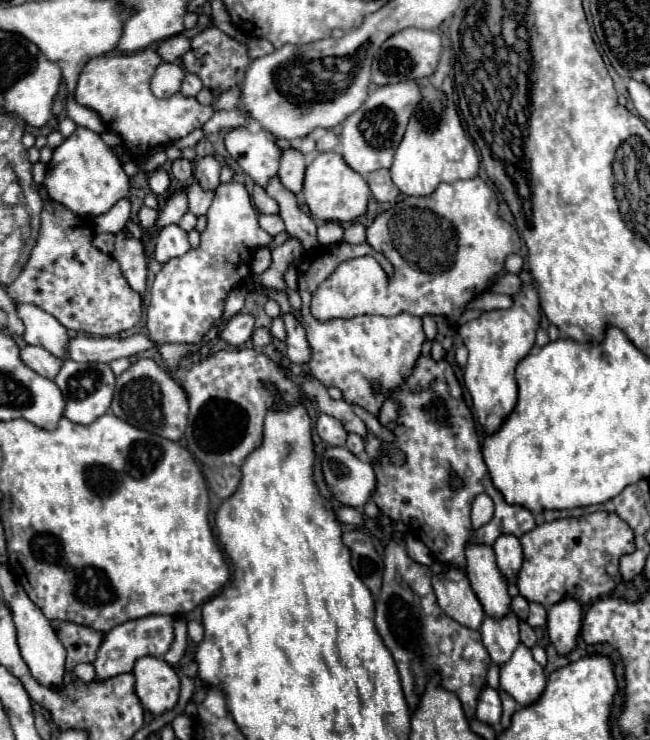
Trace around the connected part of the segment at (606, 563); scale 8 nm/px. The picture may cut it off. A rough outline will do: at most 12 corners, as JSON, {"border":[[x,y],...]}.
{"border":[[613,512],[519,542],[521,596],[585,608],[613,594],[633,530]]}

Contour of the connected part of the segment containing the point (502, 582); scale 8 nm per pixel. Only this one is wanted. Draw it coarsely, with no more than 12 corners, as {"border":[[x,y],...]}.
{"border":[[467,546],[467,576],[489,618],[509,614],[491,546]]}

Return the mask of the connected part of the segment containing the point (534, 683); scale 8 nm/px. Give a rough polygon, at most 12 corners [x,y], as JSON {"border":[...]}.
{"border":[[519,644],[501,666],[501,688],[519,706],[545,690],[545,672]]}

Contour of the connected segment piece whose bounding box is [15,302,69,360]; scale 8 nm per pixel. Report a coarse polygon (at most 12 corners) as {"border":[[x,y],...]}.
{"border":[[15,304],[25,342],[65,360],[69,332],[33,304]]}

